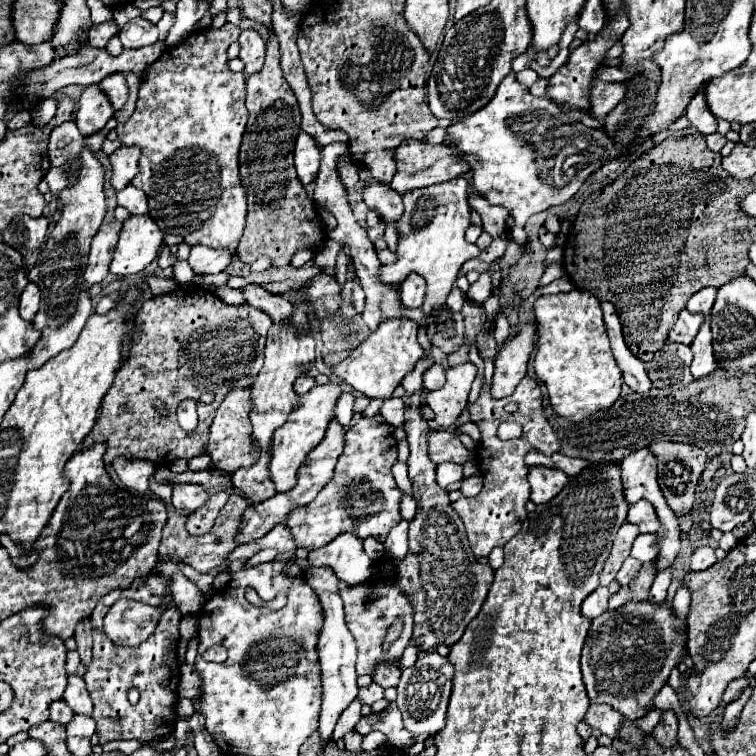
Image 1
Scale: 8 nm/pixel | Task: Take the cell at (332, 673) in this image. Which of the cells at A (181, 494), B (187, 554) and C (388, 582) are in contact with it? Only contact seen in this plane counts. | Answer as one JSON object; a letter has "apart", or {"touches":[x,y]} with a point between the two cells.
{"A":"apart","B":"apart","C":{"touches":[349,629]}}

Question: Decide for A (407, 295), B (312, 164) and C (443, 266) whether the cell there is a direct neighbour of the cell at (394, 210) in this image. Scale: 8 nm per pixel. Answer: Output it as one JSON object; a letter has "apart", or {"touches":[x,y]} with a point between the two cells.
{"A":"apart","B":"apart","C":{"touches":[403,210]}}

